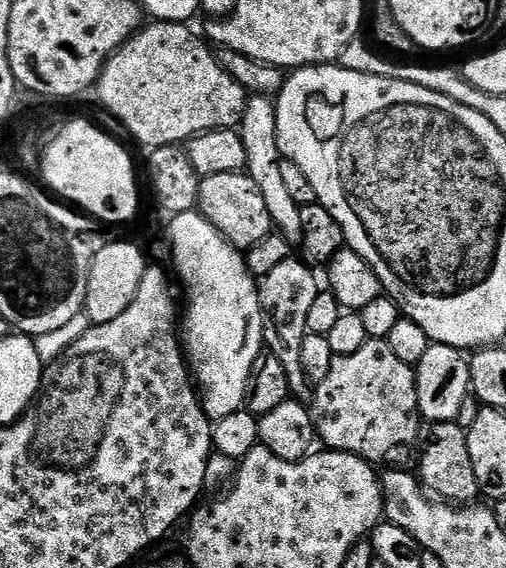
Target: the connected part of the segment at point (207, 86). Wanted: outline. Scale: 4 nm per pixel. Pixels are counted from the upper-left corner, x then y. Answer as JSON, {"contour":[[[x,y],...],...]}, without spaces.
{"contour":[[[154,20],[149,24],[135,32],[102,67],[96,83],[99,100],[146,148],[185,144],[208,130],[237,127],[248,92],[206,51],[207,43],[180,22]]]}

